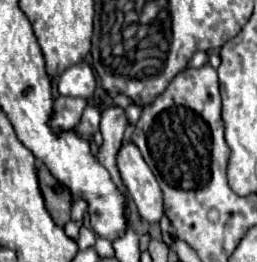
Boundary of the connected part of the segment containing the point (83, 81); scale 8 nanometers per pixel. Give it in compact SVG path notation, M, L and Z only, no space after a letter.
M80 62L62 72L58 82L58 92L62 96L92 98L96 90L96 74L88 62Z

